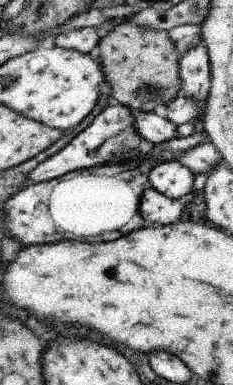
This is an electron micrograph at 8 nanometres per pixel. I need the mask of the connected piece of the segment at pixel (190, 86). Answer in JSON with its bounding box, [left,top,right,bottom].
[180,42,212,113]

